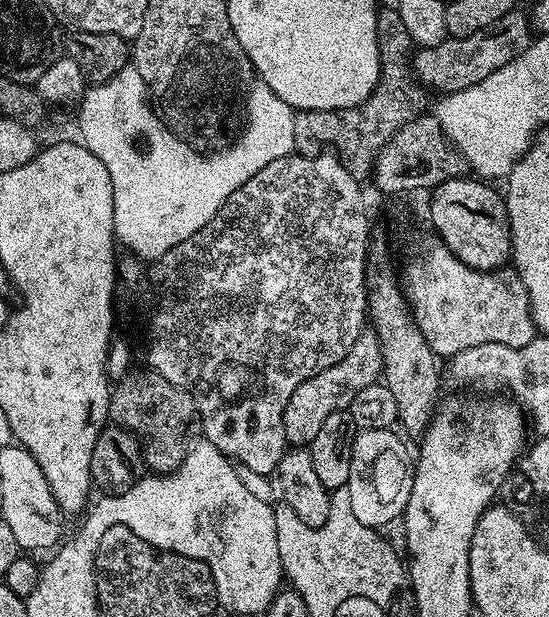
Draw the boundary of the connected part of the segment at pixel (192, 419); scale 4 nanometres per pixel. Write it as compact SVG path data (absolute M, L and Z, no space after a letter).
M127 371L113 385L109 419L117 427L127 428L144 441L142 454L151 473L169 474L177 470L180 462L184 462L191 444L202 436L202 415L192 394L168 382L168 378L158 372L145 371Z

